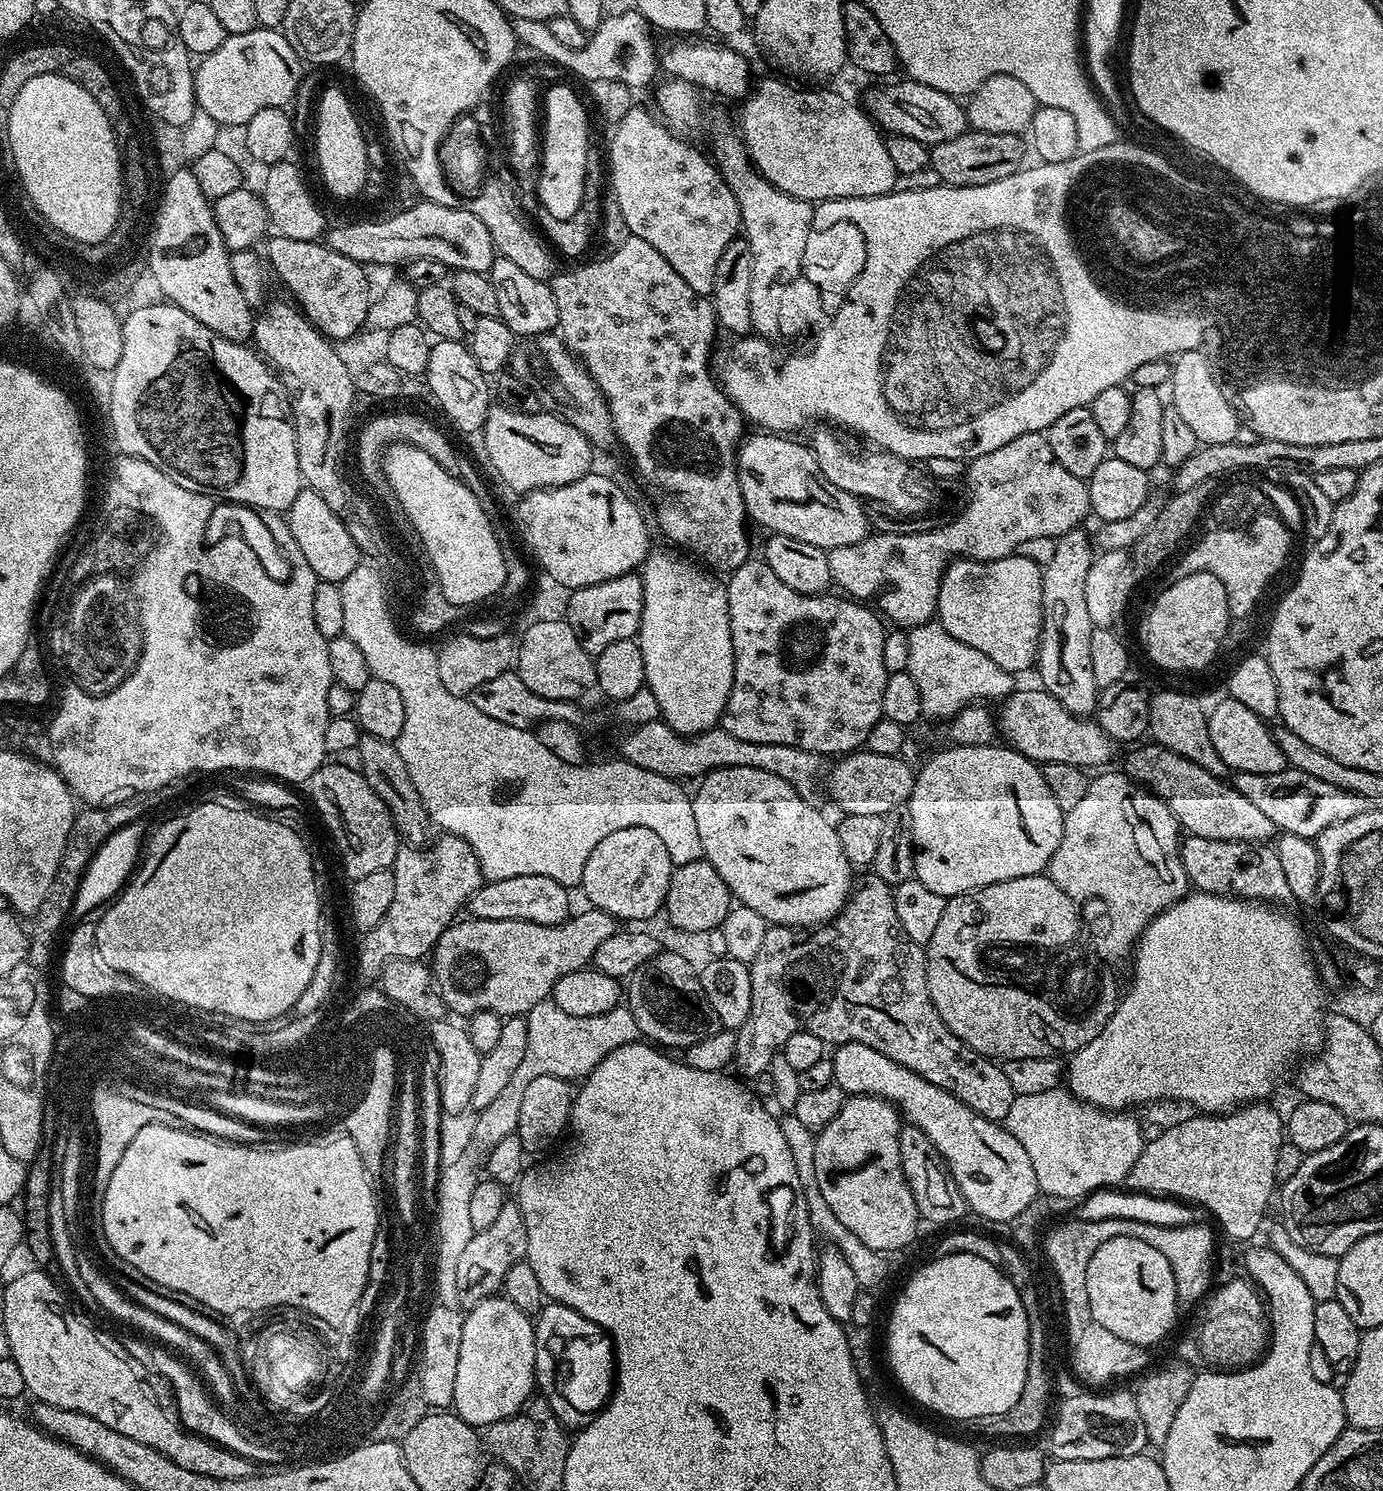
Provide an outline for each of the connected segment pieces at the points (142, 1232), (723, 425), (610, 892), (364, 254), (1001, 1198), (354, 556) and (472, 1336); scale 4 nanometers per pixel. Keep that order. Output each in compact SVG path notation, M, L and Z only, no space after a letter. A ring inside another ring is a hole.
M153 1123L147 1125L144 1129L138 1131L134 1140L126 1147L126 1152L122 1155L122 1160L110 1176L109 1185L106 1186L105 1200L102 1202L102 1224L104 1228L103 1235L108 1239L108 1244L130 1266L138 1266L146 1278L154 1278L154 1282L160 1283L161 1286L170 1286L170 1290L183 1290L197 1298L204 1298L211 1303L214 1309L232 1312L239 1309L261 1309L262 1306L270 1306L274 1300L296 1300L296 1292L304 1292L304 1304L312 1300L312 1308L307 1311L313 1314L320 1313L322 1318L327 1320L341 1320L343 1316L348 1316L348 1311L356 1310L356 1304L360 1300L362 1290L368 1281L368 1271L370 1270L370 1250L374 1246L374 1238L378 1234L376 1228L380 1224L380 1212L376 1209L378 1206L378 1196L368 1196L368 1184L364 1184L364 1172L360 1172L360 1150L356 1143L346 1134L340 1134L337 1140L320 1140L317 1144L288 1144L285 1148L266 1148L267 1146L253 1146L251 1144L229 1142L227 1140L216 1139L211 1136L209 1140L200 1140L196 1136L184 1136L181 1132L168 1132L168 1127L164 1123Z
M631 235L628 240L617 243L615 247L616 249L609 256L604 256L601 260L592 260L581 268L572 268L569 272L561 271L552 277L550 283L554 302L558 302L559 339L592 375L592 380L600 387L601 394L608 401L608 412L612 415L616 440L624 447L625 454L632 459L633 470L650 487L660 488L661 496L656 504L656 520L660 523L665 538L673 540L677 544L673 544L677 549L687 550L701 565L707 566L713 573L734 573L738 570L738 566L742 566L750 558L748 528L744 525L744 520L746 521L744 498L740 489L740 475L736 469L736 453L746 436L746 431L744 432L746 421L744 415L732 403L732 399L720 387L713 369L712 372L708 369L708 359L712 356L712 343L716 340L716 332L718 333L716 311L712 309L711 299L690 290L682 274L678 274L678 270L674 270L674 266L670 266L670 262L666 262L666 258L662 258L662 254L654 250L654 246L650 246L650 242L642 242L642 238Z
M630 826L626 830L614 830L614 834L594 846L590 858L586 858L579 887L584 888L591 907L615 916L617 921L648 920L664 908L673 871L670 854L666 854L666 842L662 842L654 830L646 830L646 826Z
M421 199L409 208L396 210L393 216L385 220L356 220L353 224L336 224L327 229L326 243L328 247L342 254L342 258L350 258L354 262L365 266L371 264L401 264L407 265L414 260L433 260L442 262L450 270L461 272L462 270L474 270L487 273L491 269L492 261L498 253L494 242L490 238L490 230L472 213L471 207L438 206L434 202Z
M858 1042L841 1044L831 1053L834 1066L834 1082L848 1096L881 1096L895 1104L907 1123L918 1126L934 1142L938 1154L948 1164L952 1177L962 1190L964 1200L969 1209L977 1212L984 1220L993 1220L996 1224L1007 1225L1030 1206L1038 1195L1034 1166L1030 1162L1030 1154L1022 1150L1022 1142L1010 1134L1003 1123L988 1120L982 1114L970 1110L966 1102L962 1102L954 1094L942 1090L942 1086L934 1086L934 1082L926 1082L914 1070L886 1058L886 1054L878 1054L878 1050L870 1050L870 1046L862 1046Z
M302 488L288 509L286 519L295 542L319 581L330 581L339 585L346 578L350 578L350 574L354 574L354 570L362 562L358 542L350 538L350 530L346 530L343 522L315 491Z
M497 1294L471 1305L464 1316L462 1326L462 1346L458 1350L458 1374L454 1378L454 1398L452 1408L467 1424L489 1426L499 1420L515 1416L534 1396L536 1388L536 1329L529 1313L518 1310L514 1302Z

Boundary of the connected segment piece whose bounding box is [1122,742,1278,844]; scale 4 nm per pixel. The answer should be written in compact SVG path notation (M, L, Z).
M1155 742L1147 743L1136 746L1141 748L1134 749L1125 758L1122 771L1125 776L1165 800L1187 835L1251 844L1271 841L1271 836L1277 835L1274 822L1270 822L1270 818L1266 818L1266 814L1262 814L1262 810L1258 810L1258 806L1254 806L1254 802L1245 798L1231 783L1210 774L1210 770L1202 770L1202 766L1190 762L1190 758L1174 754L1174 750L1166 750Z

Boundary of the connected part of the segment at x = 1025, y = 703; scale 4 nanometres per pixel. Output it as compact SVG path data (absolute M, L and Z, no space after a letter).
M1035 687L1020 688L1003 697L1000 705L1004 705L1000 708L1000 716L998 712L999 735L1005 736L1008 739L1005 741L1027 760L1034 760L1040 766L1066 762L1070 766L1096 770L1111 765L1108 763L1111 762L1117 745L1104 727L1096 723L1095 719L1075 716L1066 710L1066 706L1062 706L1062 702L1058 702L1058 698L1044 691L1043 687Z

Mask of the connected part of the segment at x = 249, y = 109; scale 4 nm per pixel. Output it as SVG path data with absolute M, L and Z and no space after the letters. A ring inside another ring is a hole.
M258 26L246 34L228 35L222 46L218 46L218 50L203 57L195 65L196 103L199 111L210 114L210 118L214 118L217 125L243 126L250 118L254 118L254 114L258 114L258 110L288 106L295 98L296 87L300 84L300 68L302 69L302 61L290 46L290 42L286 42L283 31Z

